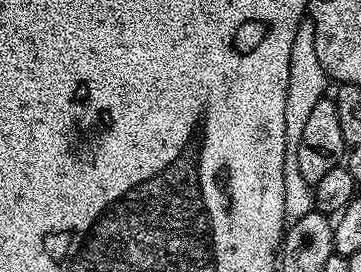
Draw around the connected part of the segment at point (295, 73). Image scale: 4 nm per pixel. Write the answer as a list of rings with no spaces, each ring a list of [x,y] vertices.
[[[309,18],[303,19],[296,30],[296,38],[292,42],[292,58],[288,74],[288,98],[286,99],[286,121],[284,122],[284,214],[287,221],[293,222],[304,218],[304,214],[315,211],[314,189],[304,182],[300,175],[300,162],[296,162],[296,150],[300,146],[300,133],[304,131],[304,121],[310,117],[311,111],[327,95],[328,77],[324,66],[320,66],[320,58],[316,58],[316,38],[314,24]]]

